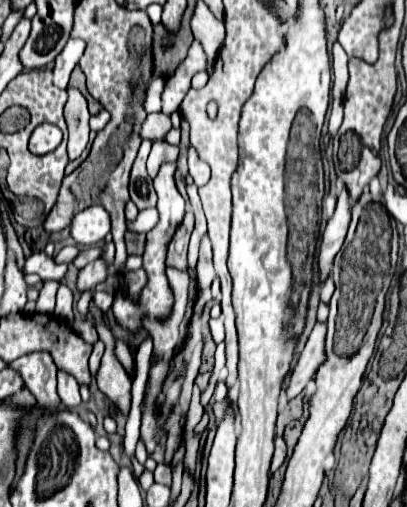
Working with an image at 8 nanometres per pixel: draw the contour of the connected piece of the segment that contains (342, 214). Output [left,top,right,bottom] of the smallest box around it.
[319,188,352,284]

